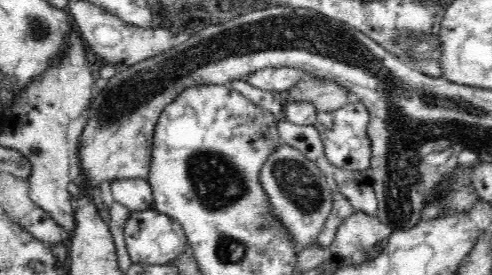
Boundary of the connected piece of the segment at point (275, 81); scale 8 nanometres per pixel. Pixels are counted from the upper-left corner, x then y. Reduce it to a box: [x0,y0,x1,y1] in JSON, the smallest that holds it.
[248,67,306,93]

